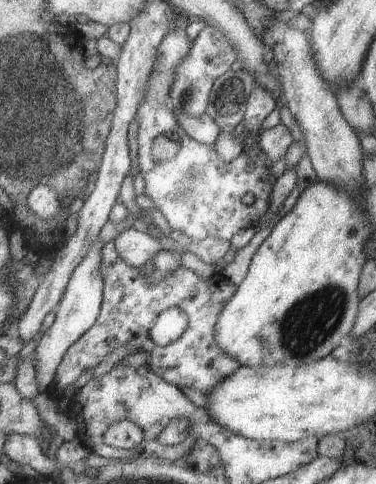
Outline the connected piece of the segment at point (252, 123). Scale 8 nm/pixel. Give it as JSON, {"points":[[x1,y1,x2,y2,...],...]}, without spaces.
{"points":[[253,85,243,113,242,123,244,133,258,134,262,121,275,109,276,103,267,89,261,89,261,85]]}

